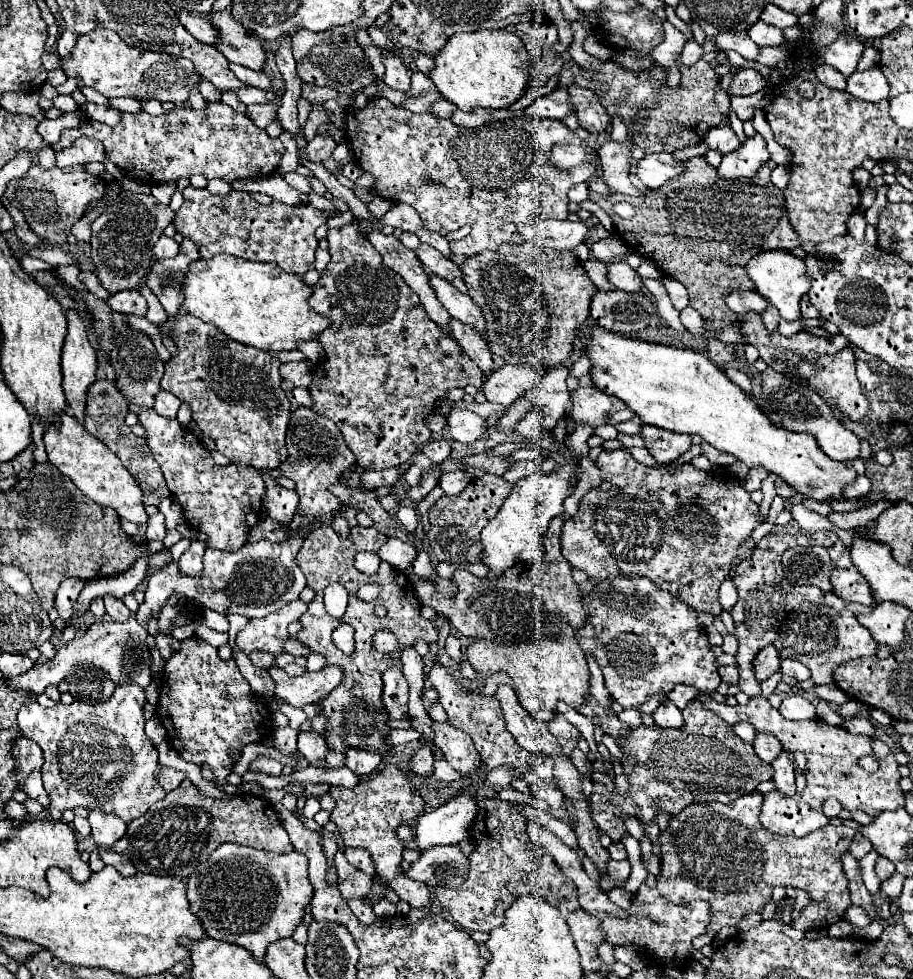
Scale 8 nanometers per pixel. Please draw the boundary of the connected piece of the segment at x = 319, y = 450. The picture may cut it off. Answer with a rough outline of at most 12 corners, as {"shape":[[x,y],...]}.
{"shape":[[311,408],[287,428],[299,512],[323,518],[341,502],[327,490],[355,462],[341,430]]}

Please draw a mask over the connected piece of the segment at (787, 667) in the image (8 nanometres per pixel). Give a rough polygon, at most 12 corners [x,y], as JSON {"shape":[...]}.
{"shape":[[793,658],[781,660],[781,672],[795,680],[809,680],[811,672]]}

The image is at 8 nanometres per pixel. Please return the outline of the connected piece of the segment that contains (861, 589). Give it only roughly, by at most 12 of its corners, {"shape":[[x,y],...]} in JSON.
{"shape":[[855,568],[831,570],[833,592],[845,602],[873,604]]}

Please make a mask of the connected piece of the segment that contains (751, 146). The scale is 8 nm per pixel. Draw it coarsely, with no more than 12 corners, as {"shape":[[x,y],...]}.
{"shape":[[755,134],[717,168],[725,180],[753,178],[769,160],[765,140]]}

